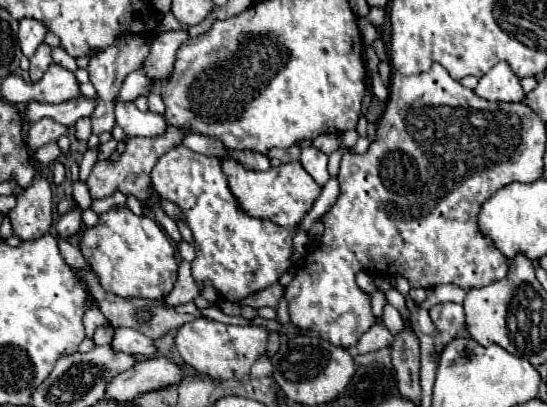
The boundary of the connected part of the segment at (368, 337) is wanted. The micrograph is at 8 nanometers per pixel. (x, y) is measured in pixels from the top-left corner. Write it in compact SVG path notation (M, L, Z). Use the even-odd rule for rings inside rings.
M377 322L369 332L365 332L359 340L359 344L355 346L355 350L359 354L367 354L367 352L373 352L373 350L379 350L381 348L389 347L393 343L393 335L381 322Z

